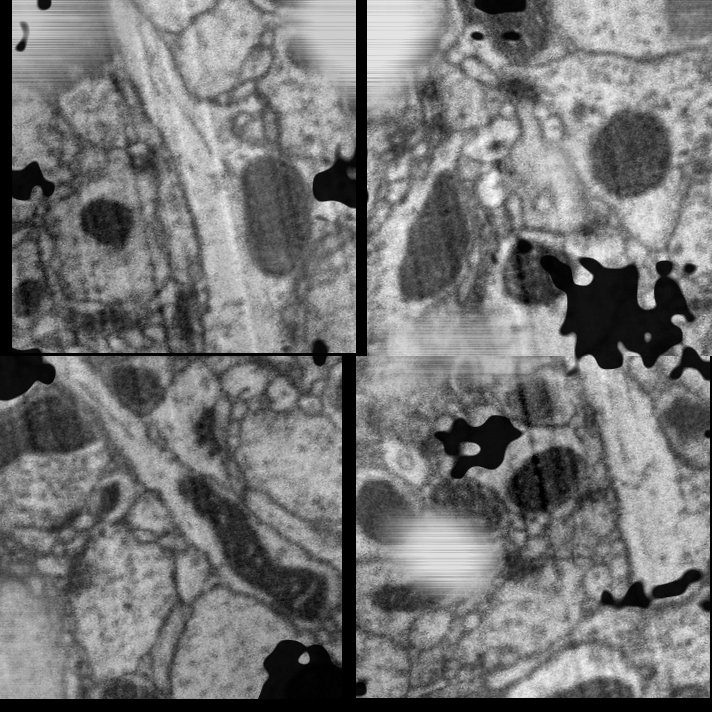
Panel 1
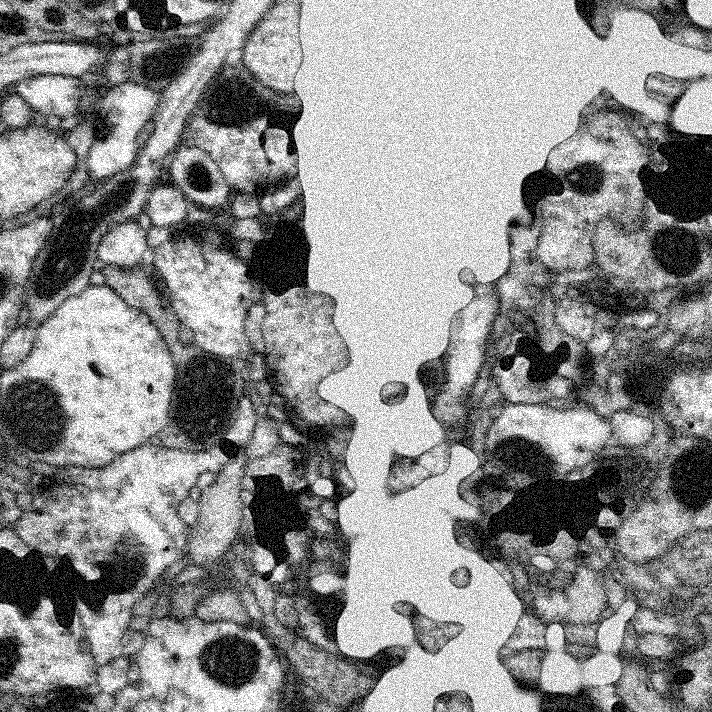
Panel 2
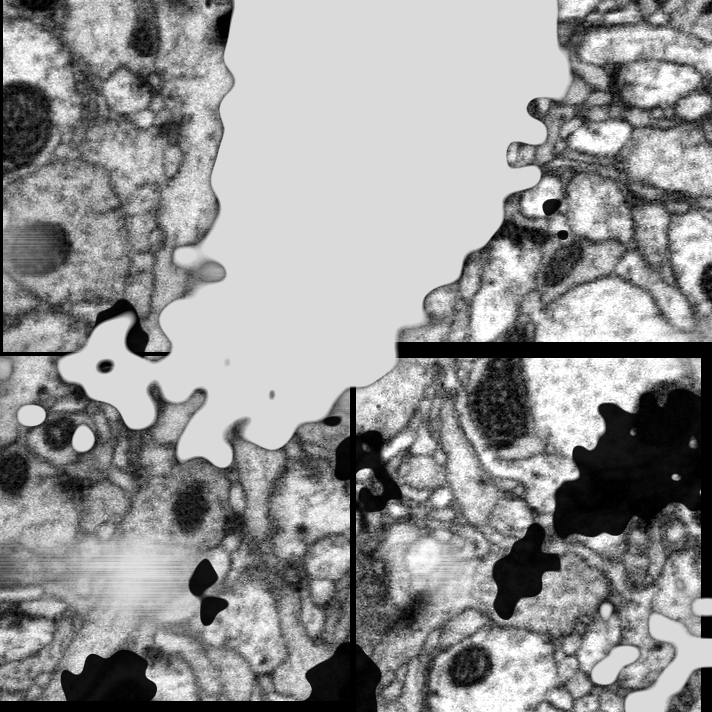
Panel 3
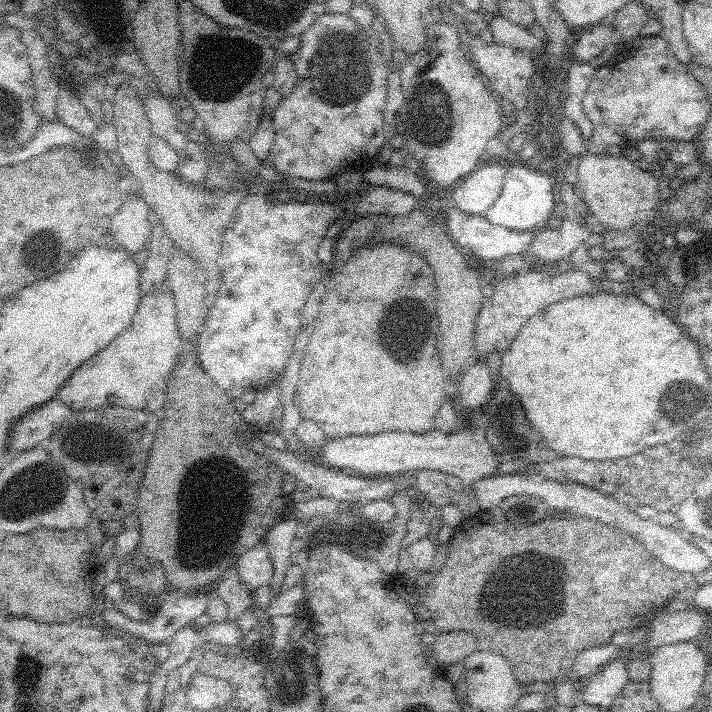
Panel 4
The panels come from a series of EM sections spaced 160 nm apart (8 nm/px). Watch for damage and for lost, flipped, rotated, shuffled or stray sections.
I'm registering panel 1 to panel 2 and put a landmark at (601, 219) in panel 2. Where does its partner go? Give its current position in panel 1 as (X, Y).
(103, 257)

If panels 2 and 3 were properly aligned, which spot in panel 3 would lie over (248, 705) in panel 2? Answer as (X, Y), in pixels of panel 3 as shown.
(451, 706)

